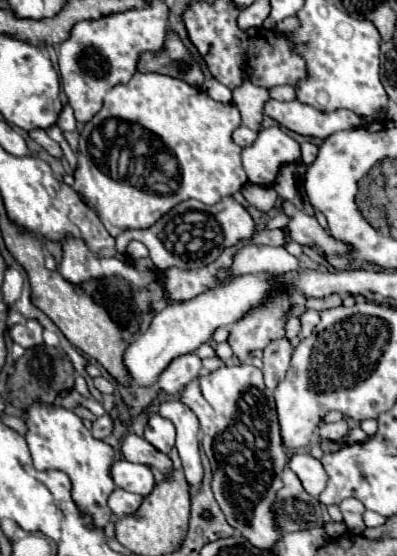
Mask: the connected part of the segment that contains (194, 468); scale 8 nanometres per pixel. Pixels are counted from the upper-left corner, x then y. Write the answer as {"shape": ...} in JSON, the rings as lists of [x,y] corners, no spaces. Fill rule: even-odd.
{"shape":[[[167,401],[159,405],[159,415],[169,419],[177,429],[177,451],[183,463],[183,473],[189,489],[197,489],[203,481],[203,463],[199,455],[199,419],[181,401]]]}

